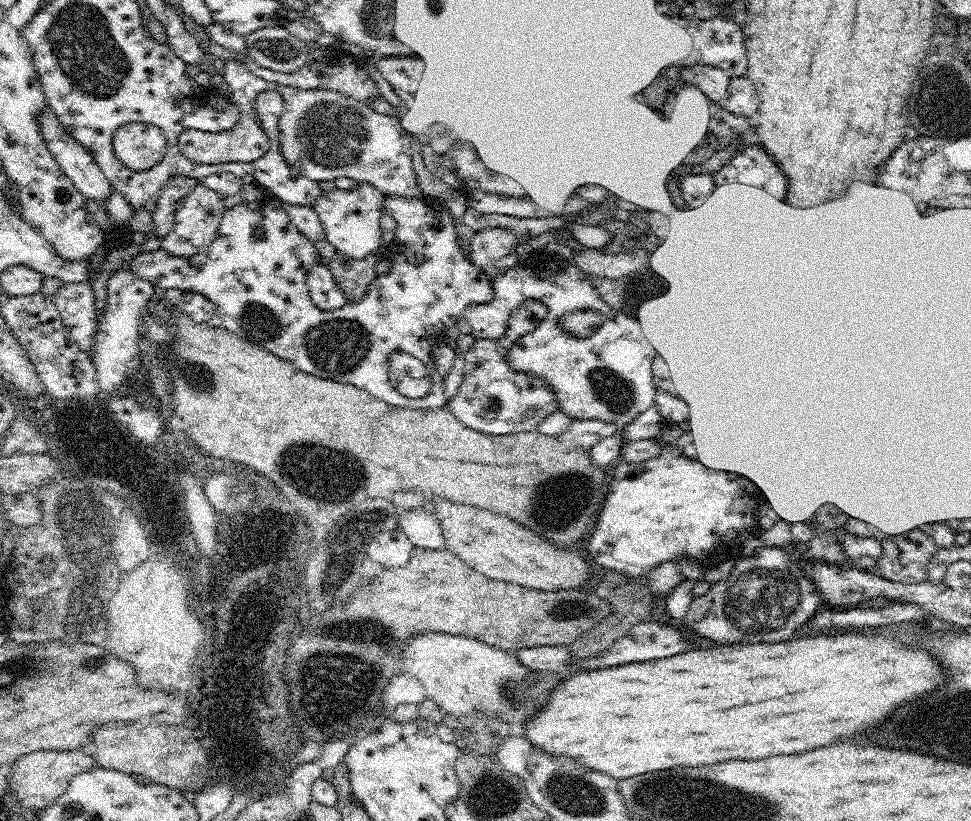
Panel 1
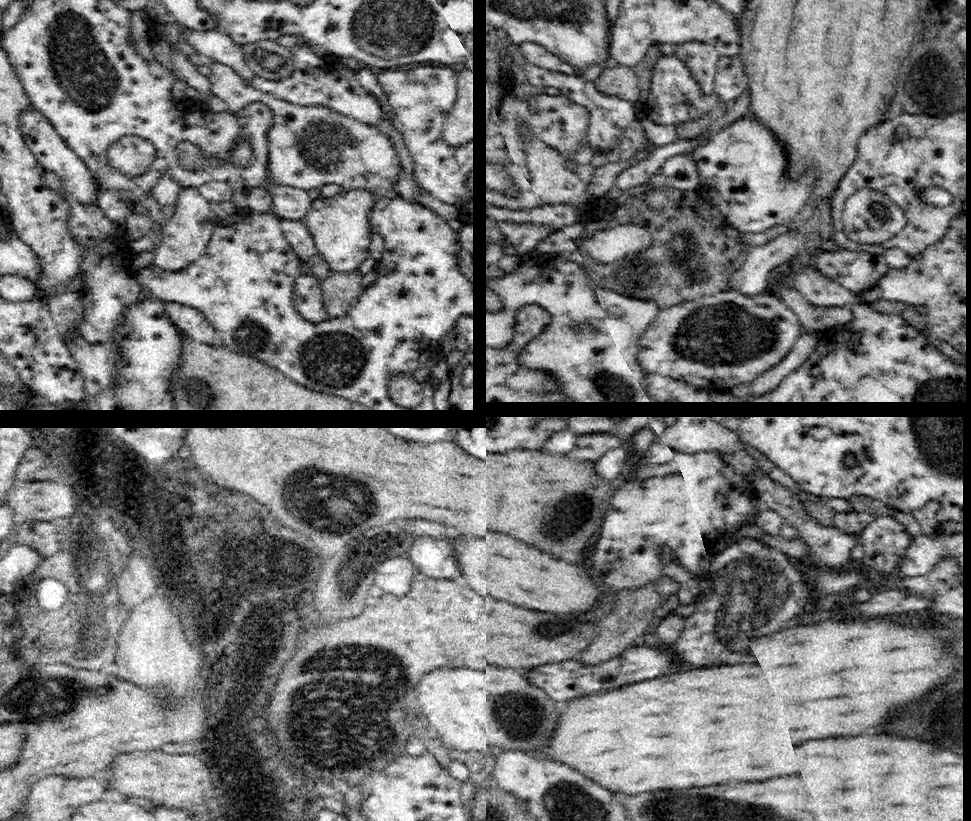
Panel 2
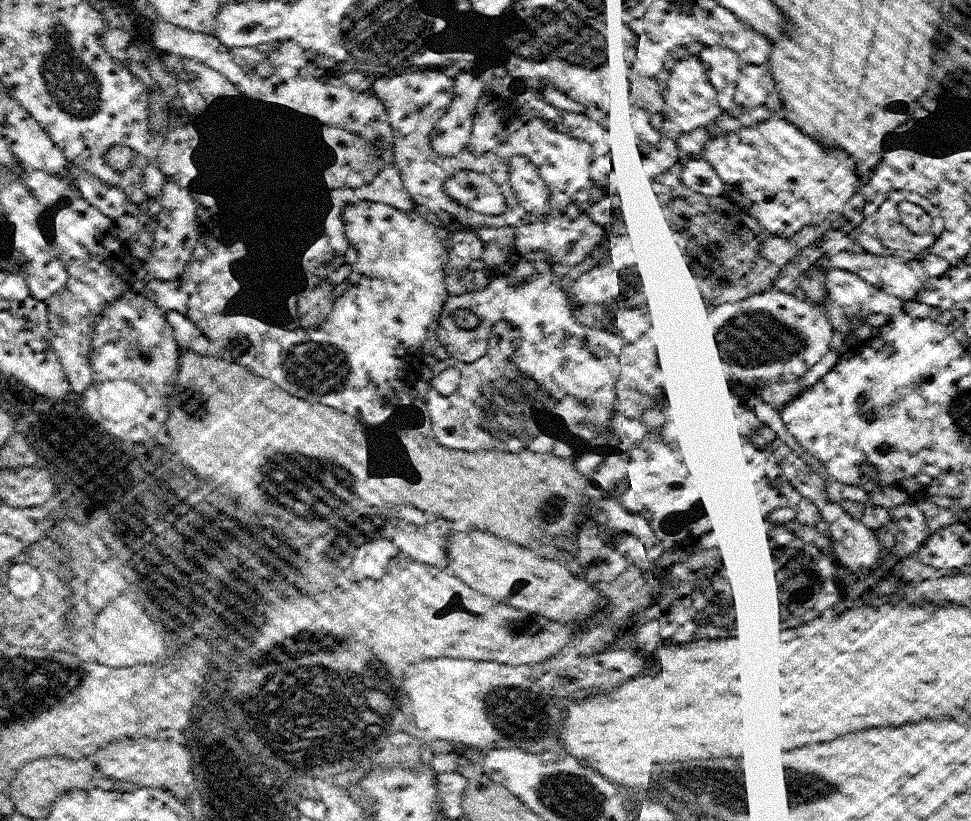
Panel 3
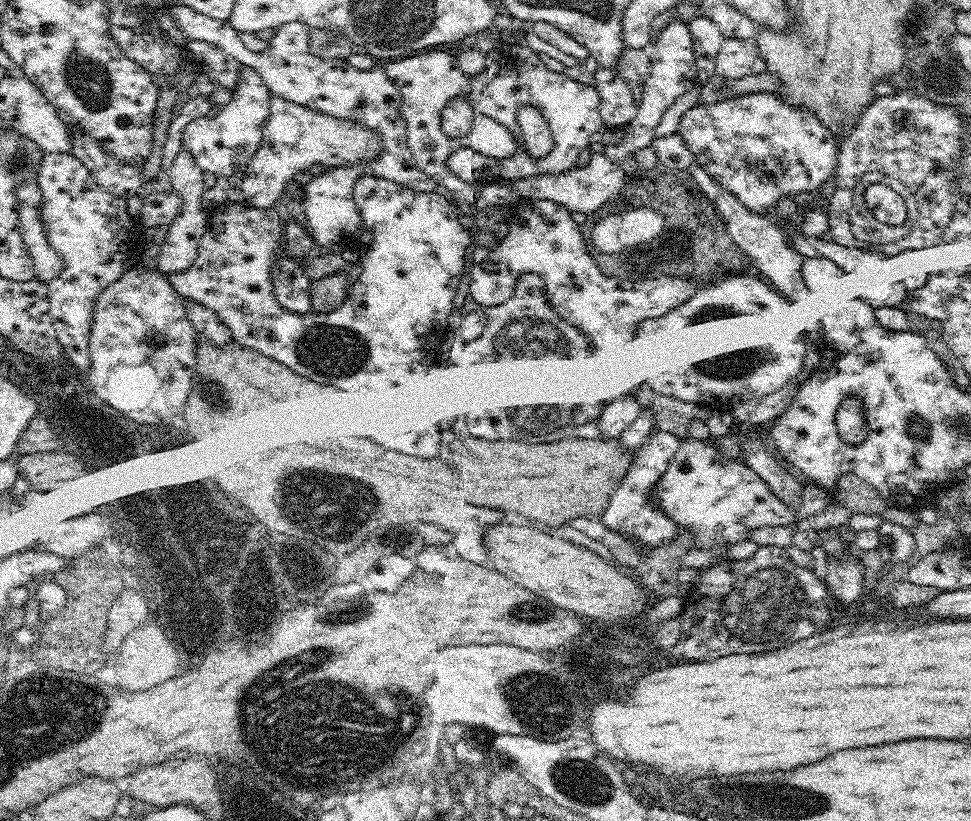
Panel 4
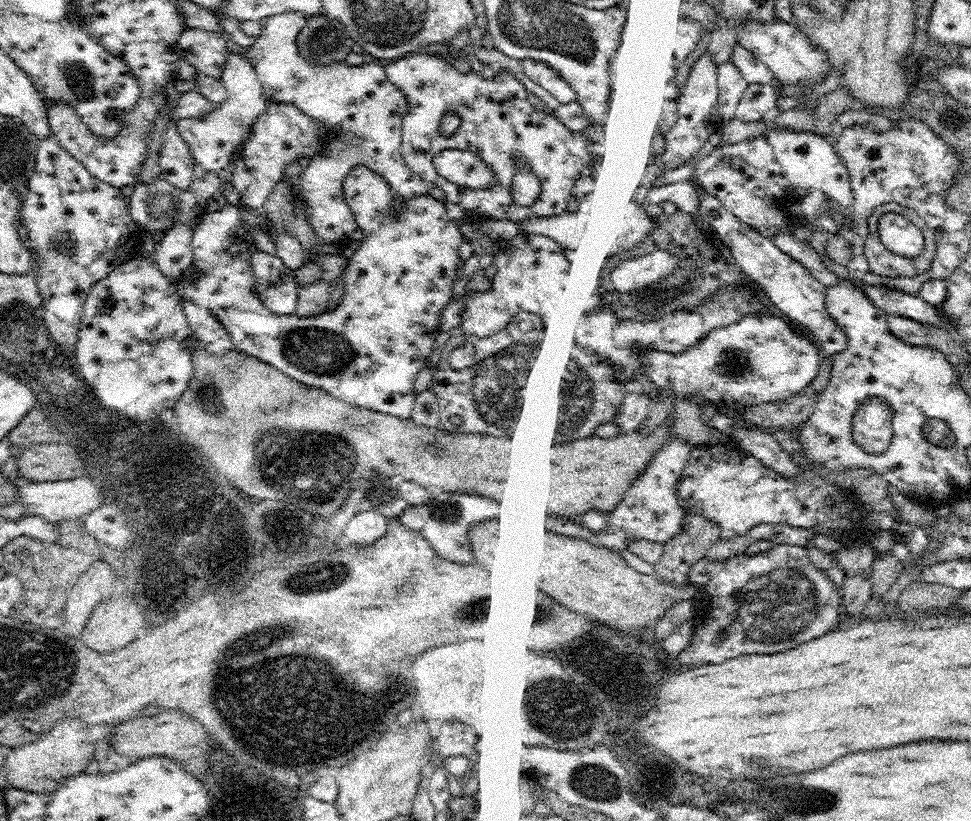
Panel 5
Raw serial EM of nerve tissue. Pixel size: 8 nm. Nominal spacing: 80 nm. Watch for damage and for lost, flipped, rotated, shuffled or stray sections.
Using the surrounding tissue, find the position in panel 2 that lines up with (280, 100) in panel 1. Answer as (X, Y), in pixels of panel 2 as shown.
(273, 111)

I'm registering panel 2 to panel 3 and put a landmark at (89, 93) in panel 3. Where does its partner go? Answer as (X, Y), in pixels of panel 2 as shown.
(103, 88)

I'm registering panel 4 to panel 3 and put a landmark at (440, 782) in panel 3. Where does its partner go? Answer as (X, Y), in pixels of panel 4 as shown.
(456, 761)

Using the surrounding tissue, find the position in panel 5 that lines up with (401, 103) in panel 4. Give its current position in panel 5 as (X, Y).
(396, 104)

